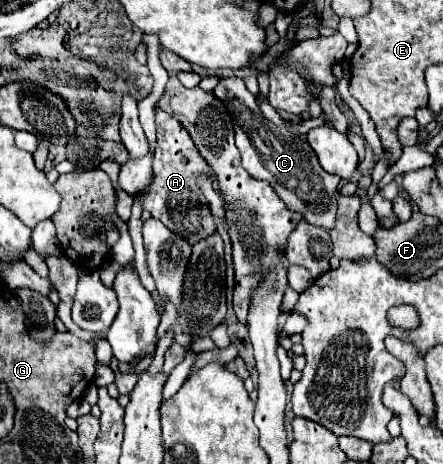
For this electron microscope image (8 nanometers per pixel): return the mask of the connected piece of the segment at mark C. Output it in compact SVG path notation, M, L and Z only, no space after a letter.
M222 78L220 84L214 88L214 94L230 110L230 116L234 120L236 146L242 154L242 166L250 172L250 176L270 182L270 186L278 192L286 206L300 212L304 220L330 230L336 216L334 192L340 184L340 178L322 170L314 150L308 146L306 140L294 136L284 128L274 126L264 118L256 104L256 96L246 90L242 78Z

